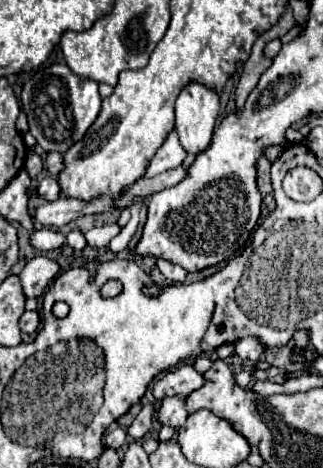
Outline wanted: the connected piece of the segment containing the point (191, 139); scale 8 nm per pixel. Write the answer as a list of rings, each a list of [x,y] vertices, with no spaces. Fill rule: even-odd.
[[[200,83],[188,85],[176,99],[176,131],[188,155],[202,153],[212,139],[220,99]]]

